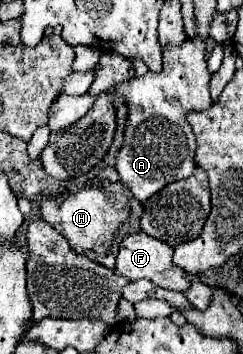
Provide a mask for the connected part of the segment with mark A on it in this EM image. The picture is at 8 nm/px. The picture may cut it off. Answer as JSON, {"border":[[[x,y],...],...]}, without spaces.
{"border":[[[186,39],[182,45],[162,51],[164,67],[160,73],[148,71],[114,89],[116,95],[128,101],[128,127],[124,147],[116,159],[116,171],[122,183],[134,193],[138,201],[146,201],[164,185],[188,179],[194,169],[196,137],[188,123],[190,111],[204,111],[212,105],[208,83],[210,71],[206,67],[206,49],[196,39]]]}

